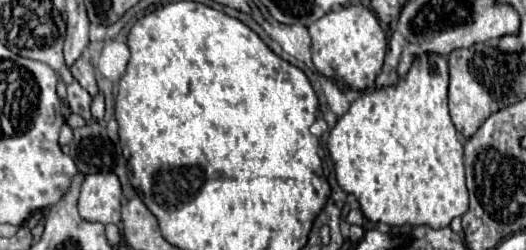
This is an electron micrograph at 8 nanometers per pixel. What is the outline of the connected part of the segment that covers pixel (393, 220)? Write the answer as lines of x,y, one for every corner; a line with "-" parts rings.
435,52
417,56
413,60
413,66
409,68
409,72
405,74
405,78
401,78
395,86
389,88
377,88
371,94
363,94
357,100
351,102
351,108
347,110
347,114
343,114
335,128
330,131
329,140
327,140
327,148
329,155
333,161
335,174
337,174
337,182
345,192
353,192
355,198
361,204
361,212
367,220
371,220
373,224
387,224
387,226
431,226
431,228
445,228
451,224
451,220
455,216
463,216
467,212
469,206
469,194
467,194
467,186
465,186
465,168
463,168
463,144
461,138
457,136
457,130
449,118
449,110
447,110
447,86
449,86
449,70
447,70
447,58
439,56

